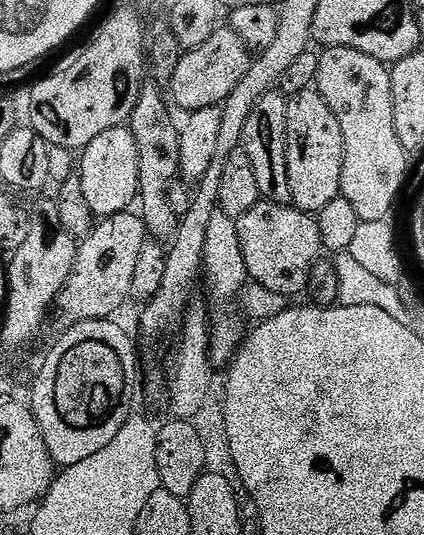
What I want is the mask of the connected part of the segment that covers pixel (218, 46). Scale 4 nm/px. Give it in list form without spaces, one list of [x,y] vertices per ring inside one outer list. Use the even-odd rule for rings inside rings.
[[[218,28],[206,44],[181,53],[178,68],[174,68],[170,98],[184,112],[220,106],[238,88],[238,80],[246,76],[250,65],[250,51],[230,28]]]

